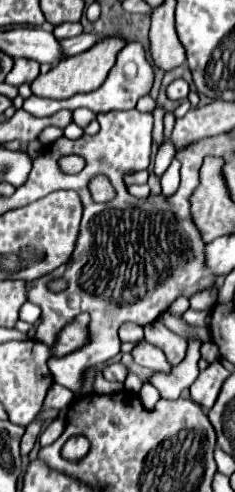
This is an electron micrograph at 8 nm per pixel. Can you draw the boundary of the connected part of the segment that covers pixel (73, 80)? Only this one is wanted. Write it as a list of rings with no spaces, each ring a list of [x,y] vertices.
[[[105,38],[103,42],[95,44],[87,52],[81,52],[81,54],[69,56],[69,58],[63,58],[63,62],[59,62],[57,66],[53,66],[47,74],[39,74],[31,82],[32,93],[35,96],[41,96],[41,98],[63,100],[63,98],[71,98],[71,96],[75,96],[79,92],[89,92],[89,90],[99,88],[103,84],[103,80],[107,78],[109,70],[113,68],[115,56],[123,48],[123,44],[125,42],[121,38]]]

